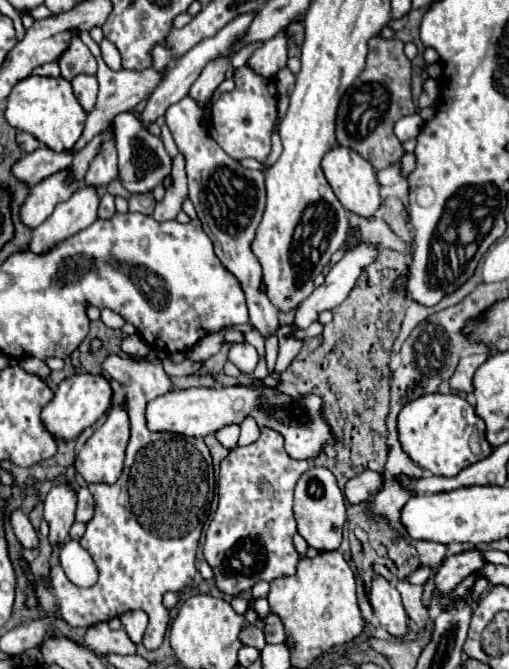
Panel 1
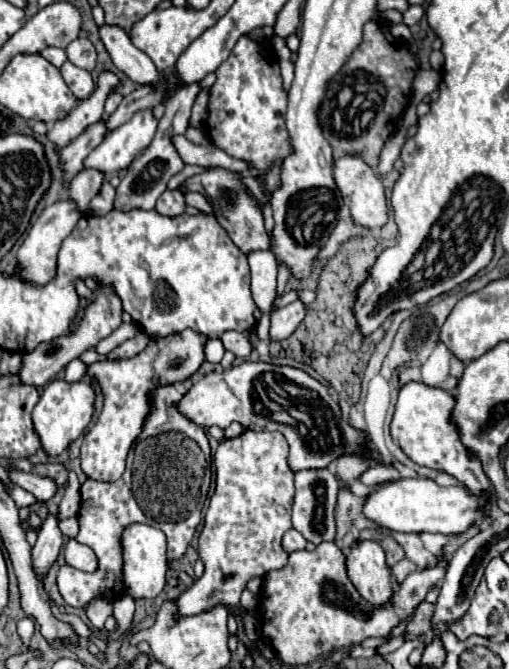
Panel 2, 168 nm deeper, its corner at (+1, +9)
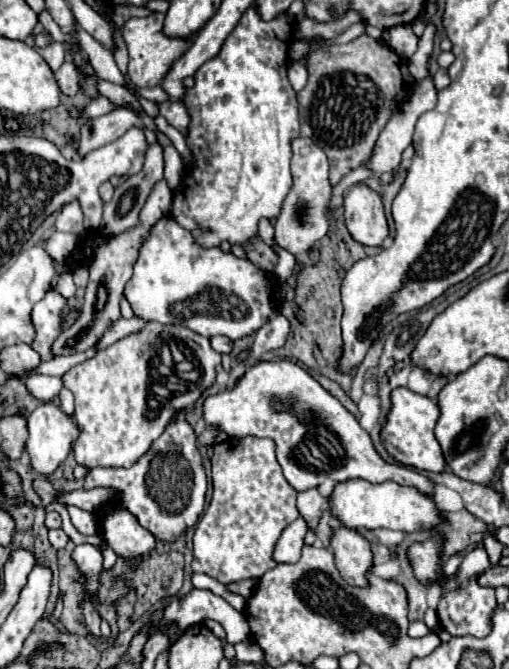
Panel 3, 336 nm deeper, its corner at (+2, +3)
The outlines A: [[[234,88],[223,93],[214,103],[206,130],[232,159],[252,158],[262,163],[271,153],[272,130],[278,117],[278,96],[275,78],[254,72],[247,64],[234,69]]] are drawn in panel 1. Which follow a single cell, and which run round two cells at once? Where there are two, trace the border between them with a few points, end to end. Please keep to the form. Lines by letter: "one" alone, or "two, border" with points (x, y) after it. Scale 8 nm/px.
A: one

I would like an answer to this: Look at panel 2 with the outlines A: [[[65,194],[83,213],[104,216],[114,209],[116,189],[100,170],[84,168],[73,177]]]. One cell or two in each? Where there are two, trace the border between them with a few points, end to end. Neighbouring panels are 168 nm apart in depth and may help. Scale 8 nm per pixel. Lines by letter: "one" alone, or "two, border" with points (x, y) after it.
A: two, border (105, 178), (98, 191), (90, 200), (88, 212)

